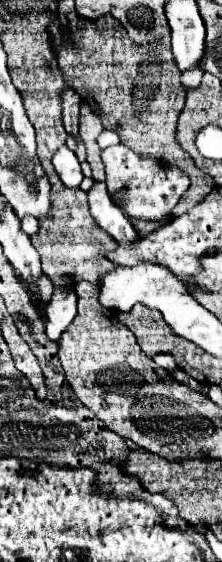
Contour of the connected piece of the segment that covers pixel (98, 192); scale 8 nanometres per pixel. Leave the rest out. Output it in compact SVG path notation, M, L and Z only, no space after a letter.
M96 181L87 191L87 195L89 195L89 213L103 231L107 231L117 243L133 243L137 239L137 231L133 229L131 221L123 215L123 211L113 205L104 182Z

